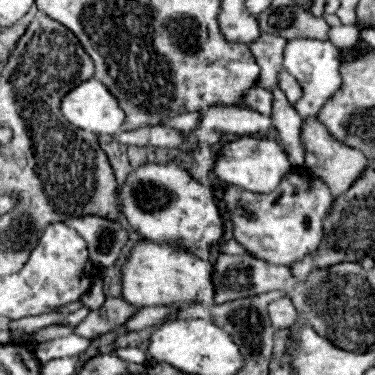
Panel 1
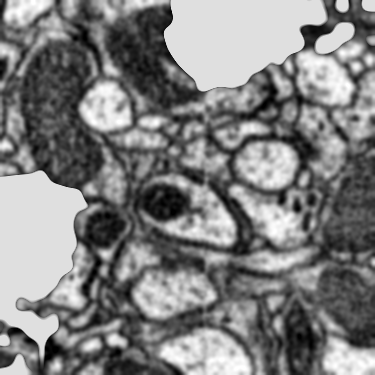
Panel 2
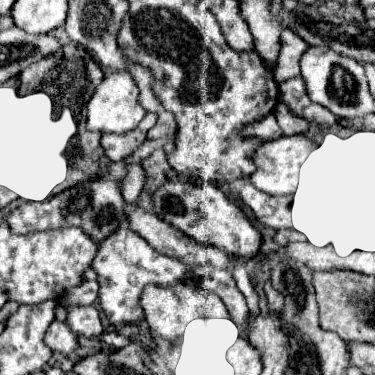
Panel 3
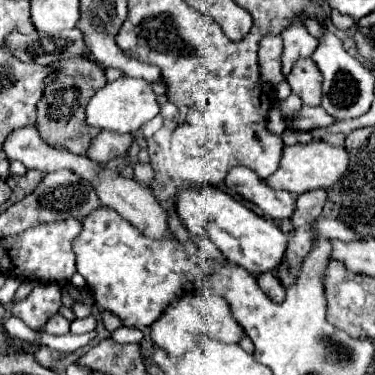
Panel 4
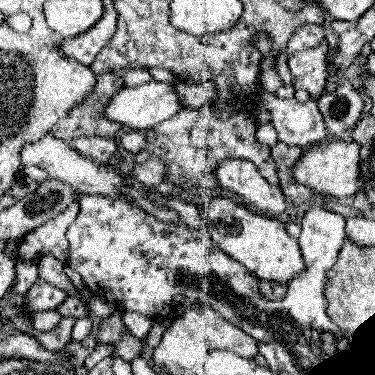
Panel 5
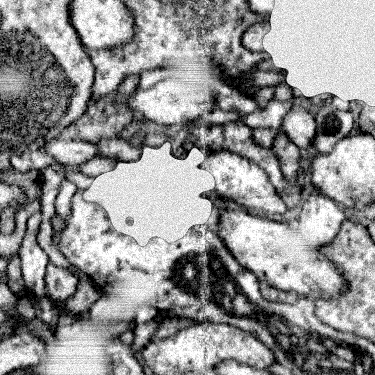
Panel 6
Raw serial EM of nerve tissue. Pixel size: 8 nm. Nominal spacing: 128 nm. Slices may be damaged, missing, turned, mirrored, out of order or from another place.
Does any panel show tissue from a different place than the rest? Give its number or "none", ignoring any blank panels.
none

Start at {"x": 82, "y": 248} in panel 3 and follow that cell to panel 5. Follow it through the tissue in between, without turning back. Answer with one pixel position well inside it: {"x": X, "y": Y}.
{"x": 50, "y": 239}

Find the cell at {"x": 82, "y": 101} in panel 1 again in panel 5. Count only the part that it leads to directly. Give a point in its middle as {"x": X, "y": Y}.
{"x": 142, "y": 108}

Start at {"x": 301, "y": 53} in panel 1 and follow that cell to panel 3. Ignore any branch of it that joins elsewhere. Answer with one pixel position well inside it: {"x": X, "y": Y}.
{"x": 334, "y": 80}

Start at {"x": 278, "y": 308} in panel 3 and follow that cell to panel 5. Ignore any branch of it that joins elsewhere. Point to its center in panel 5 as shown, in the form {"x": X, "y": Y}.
{"x": 272, "y": 292}

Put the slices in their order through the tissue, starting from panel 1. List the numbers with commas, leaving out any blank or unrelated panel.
1, 2, 3, 4, 5, 6

